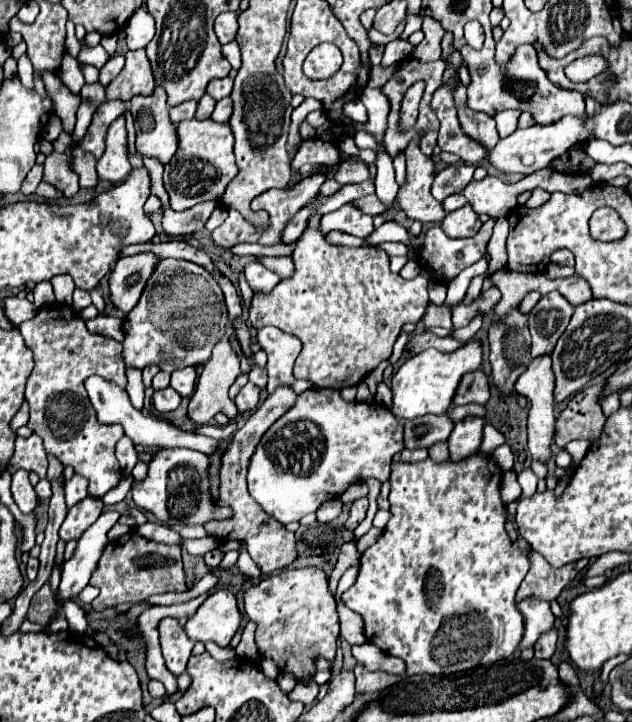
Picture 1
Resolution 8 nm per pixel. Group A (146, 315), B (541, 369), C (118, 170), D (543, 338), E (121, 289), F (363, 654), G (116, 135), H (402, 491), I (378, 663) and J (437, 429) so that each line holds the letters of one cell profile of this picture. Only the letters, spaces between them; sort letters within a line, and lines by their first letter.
A
B
C G
D
E
F I
H
J

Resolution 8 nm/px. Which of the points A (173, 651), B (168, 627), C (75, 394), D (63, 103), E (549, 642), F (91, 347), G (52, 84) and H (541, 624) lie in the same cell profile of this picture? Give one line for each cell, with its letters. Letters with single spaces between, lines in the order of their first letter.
A B
C F
D G
E
H

